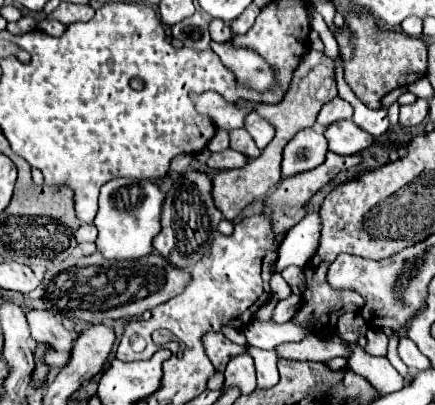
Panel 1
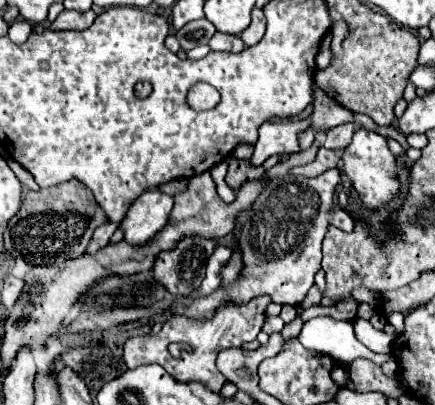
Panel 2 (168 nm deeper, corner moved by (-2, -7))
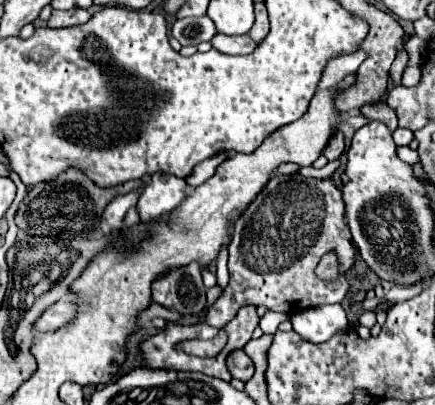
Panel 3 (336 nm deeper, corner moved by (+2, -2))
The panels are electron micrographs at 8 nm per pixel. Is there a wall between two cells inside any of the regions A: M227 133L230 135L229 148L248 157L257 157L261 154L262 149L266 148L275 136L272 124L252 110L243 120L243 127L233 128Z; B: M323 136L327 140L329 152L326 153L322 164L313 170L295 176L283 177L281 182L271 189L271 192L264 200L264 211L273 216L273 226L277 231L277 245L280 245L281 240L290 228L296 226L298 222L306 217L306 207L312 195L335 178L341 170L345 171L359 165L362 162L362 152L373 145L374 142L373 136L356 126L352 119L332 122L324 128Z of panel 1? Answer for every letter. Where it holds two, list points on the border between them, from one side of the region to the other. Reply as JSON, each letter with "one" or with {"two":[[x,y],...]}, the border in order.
{"A":{"two":[[243,127],[252,139],[260,151]]},"B":{"two":[[329,151],[331,150],[339,154],[361,153]]}}

